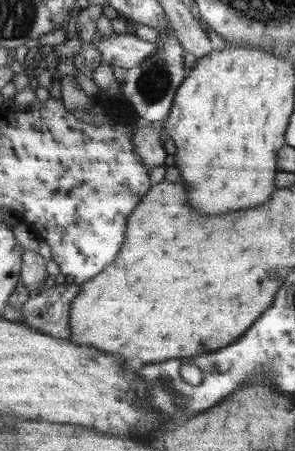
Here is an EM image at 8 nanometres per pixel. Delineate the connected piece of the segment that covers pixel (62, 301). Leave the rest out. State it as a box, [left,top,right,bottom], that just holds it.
[20,282,81,340]

